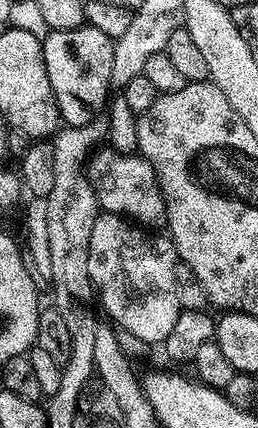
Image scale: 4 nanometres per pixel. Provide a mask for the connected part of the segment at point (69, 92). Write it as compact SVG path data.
M88 26L50 32L44 37L43 62L47 66L47 78L51 78L51 90L55 90L59 114L68 127L83 126L102 115L111 96L109 79L113 41L107 34L103 34L103 30Z

